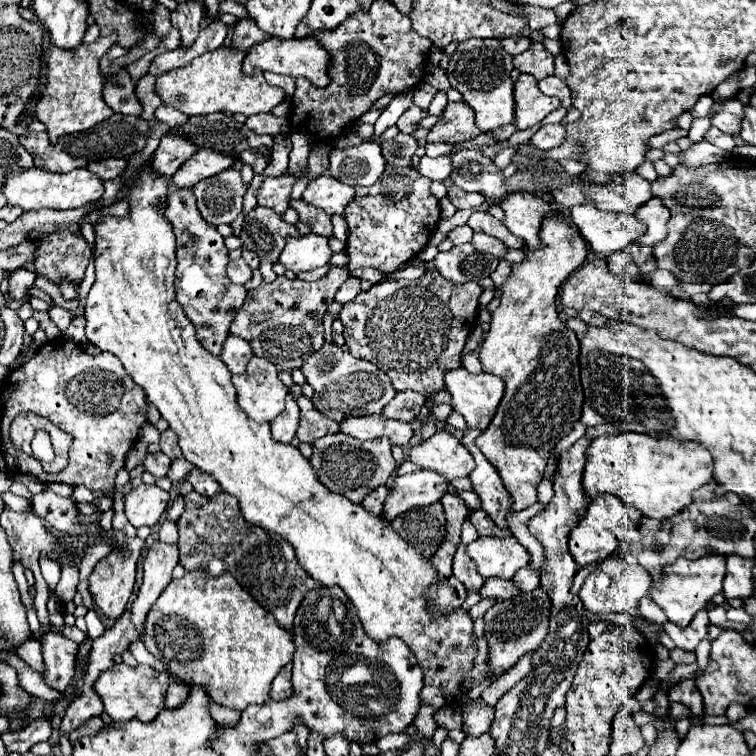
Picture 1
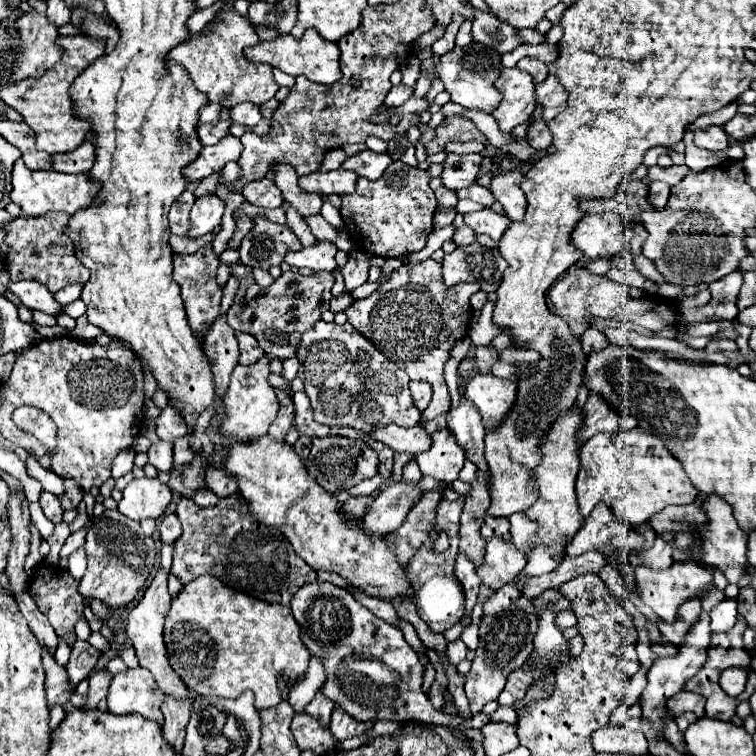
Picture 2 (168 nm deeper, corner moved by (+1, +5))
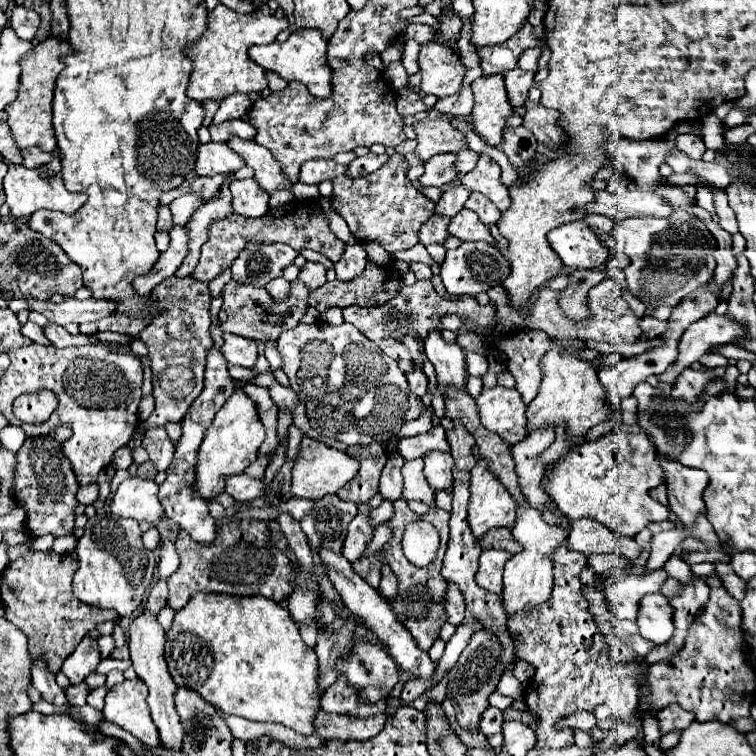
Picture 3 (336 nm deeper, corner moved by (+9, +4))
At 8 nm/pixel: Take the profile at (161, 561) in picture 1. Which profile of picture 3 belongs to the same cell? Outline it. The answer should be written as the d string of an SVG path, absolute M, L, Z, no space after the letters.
M146 610L144 616L136 618L130 626L130 638L128 638L128 648L130 648L130 660L132 666L138 674L140 680L144 680L144 684L148 686L148 706L152 712L152 720L160 732L160 744L166 750L182 750L182 740L184 740L184 732L182 732L182 722L180 716L174 708L174 692L176 692L176 684L172 680L172 676L168 674L166 668L166 660L164 660L164 632L162 626L156 622L156 618Z

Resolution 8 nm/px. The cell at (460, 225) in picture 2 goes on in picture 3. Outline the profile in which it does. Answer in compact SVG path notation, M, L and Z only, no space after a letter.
M432 216L426 224L422 224L420 228L420 244L428 246L428 244L442 244L446 238L448 238L448 224L450 224L450 218L438 218L438 216Z

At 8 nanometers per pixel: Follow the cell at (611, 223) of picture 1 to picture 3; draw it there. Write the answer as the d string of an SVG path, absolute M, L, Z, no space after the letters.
M584 220L554 228L548 234L548 242L568 268L598 268L608 258L608 248Z

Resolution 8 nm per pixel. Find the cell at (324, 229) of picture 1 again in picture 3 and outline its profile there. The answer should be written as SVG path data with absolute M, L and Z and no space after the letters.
M230 138L226 142L236 154L240 154L246 164L256 172L256 182L266 190L266 192L272 192L272 190L290 190L292 184L282 176L280 172L280 164L278 160L272 156L270 150L262 148L260 144L256 144L254 140L244 140L244 138Z

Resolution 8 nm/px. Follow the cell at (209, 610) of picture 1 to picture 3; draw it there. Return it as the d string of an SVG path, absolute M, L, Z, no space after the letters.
M198 592L190 598L190 602L176 614L174 624L166 636L166 662L168 662L168 672L172 676L172 680L182 686L182 688L190 688L194 692L198 692L208 704L220 708L224 714L236 714L242 716L246 720L252 722L274 722L274 724L282 724L302 736L312 736L314 734L314 716L320 710L320 698L322 698L322 690L318 688L318 658L316 652L310 650L304 640L300 638L298 626L294 624L294 620L290 620L290 612L286 612L286 608L274 600L266 600L266 596L226 596L226 594L204 594Z

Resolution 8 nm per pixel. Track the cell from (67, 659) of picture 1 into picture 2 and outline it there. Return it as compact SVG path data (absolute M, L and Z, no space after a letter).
M76 639L74 647L72 647L72 655L70 655L68 663L66 663L66 673L68 673L70 687L76 687L82 679L88 677L88 673L96 665L98 657L100 657L98 649L94 649L88 641Z

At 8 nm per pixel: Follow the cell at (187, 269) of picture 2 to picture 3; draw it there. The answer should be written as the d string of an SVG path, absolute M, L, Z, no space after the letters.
M170 276L170 280L164 280L158 284L158 288L152 290L152 296L158 298L158 308L162 308L162 316L154 320L148 328L140 332L140 340L148 346L148 358L152 362L152 384L154 384L154 398L156 398L156 408L150 414L148 420L144 420L144 430L154 428L154 426L164 426L166 422L180 422L184 414L188 412L190 404L194 398L204 388L204 368L206 368L206 352L212 348L212 338L210 338L210 294L208 294L208 284L202 284L190 276L186 278L176 278Z

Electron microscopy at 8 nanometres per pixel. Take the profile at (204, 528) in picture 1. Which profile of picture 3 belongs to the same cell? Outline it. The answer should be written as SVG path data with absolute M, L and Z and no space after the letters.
M224 520L216 522L216 542L212 546L202 546L198 542L194 542L184 530L178 534L176 540L176 550L180 556L180 568L178 572L174 572L168 580L168 606L178 612L186 606L186 602L190 600L190 596L194 596L194 592L216 592L216 594L236 594L236 596L254 596L254 594L262 594L274 602L282 602L286 600L286 596L290 596L292 586L288 582L290 576L290 560L270 542L266 544L266 530L268 524L260 522L260 520L242 520L242 522L230 522L226 524Z

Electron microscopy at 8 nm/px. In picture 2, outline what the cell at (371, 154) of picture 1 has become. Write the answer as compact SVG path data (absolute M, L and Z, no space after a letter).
M366 149L362 153L346 157L346 161L340 167L348 169L348 171L354 171L358 177L378 179L390 163L392 163L392 159L390 159L388 153L374 153L374 151Z

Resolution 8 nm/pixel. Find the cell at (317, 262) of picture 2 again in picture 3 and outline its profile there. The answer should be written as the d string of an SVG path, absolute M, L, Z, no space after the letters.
M306 262L302 266L302 272L298 278L302 280L302 284L306 284L308 290L320 288L326 282L326 268L322 264L316 264L316 262Z

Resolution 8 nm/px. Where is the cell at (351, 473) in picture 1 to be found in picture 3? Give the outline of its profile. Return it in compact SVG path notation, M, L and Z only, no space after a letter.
M302 436L300 452L292 466L292 496L308 498L308 500L320 500L326 494L336 494L338 488L342 488L348 480L352 480L358 472L358 460L350 458L346 452L340 452L336 448L328 448L326 444L312 440L308 436Z

